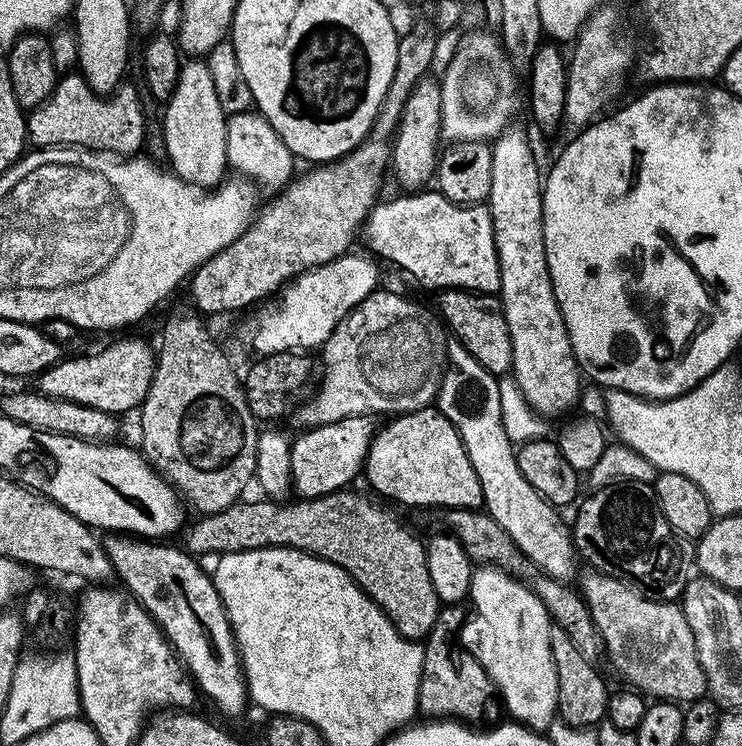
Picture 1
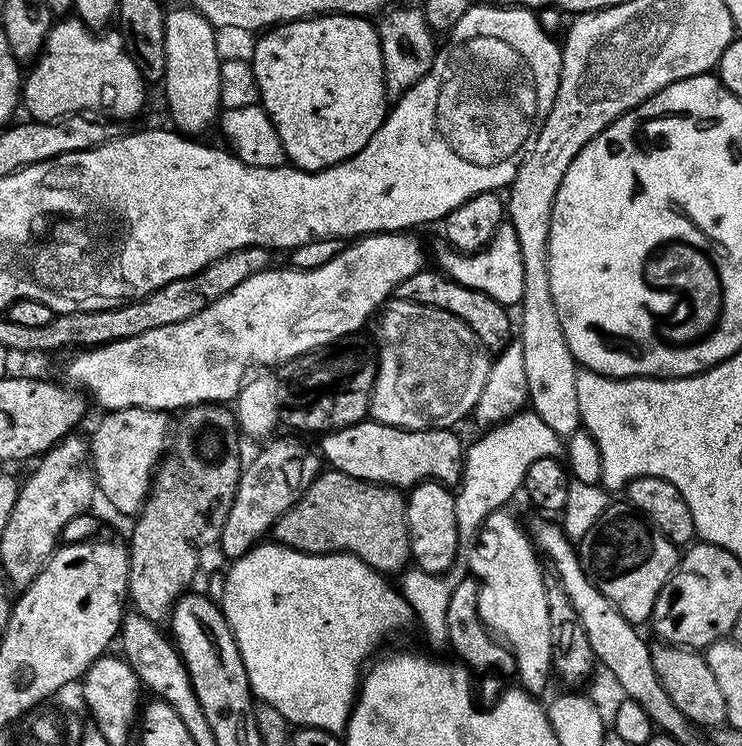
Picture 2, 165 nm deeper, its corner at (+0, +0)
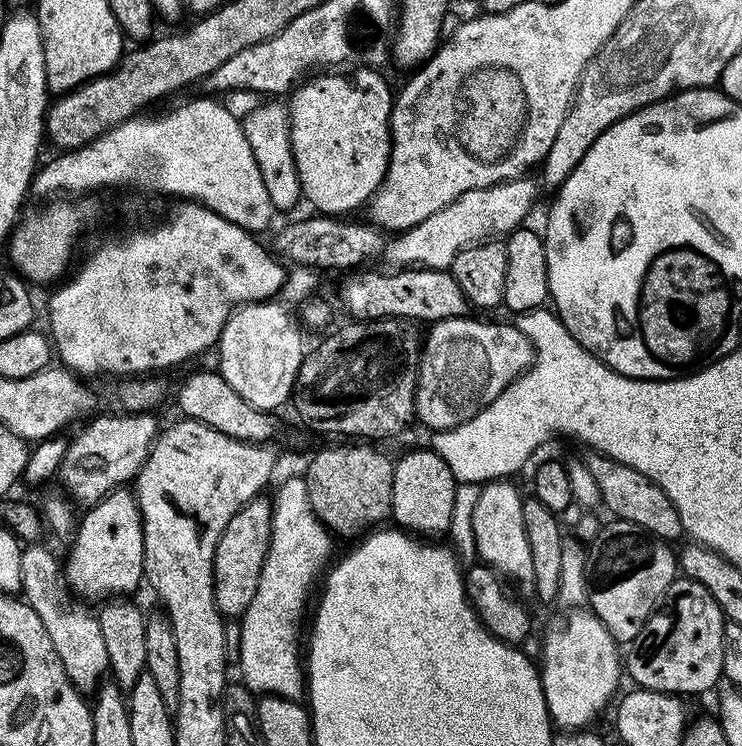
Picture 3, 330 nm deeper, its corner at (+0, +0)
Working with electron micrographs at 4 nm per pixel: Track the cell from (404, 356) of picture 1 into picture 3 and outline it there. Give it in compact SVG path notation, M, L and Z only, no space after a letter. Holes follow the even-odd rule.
M459 316L449 320L437 320L435 324L427 329L426 335L422 340L420 350L420 369L416 379L416 415L417 421L428 427L432 432L445 432L447 428L458 426L474 414L478 414L506 386L510 386L522 373L528 371L534 359L534 349L532 344L518 330L515 323L508 324L483 324L480 320L472 320L468 316Z

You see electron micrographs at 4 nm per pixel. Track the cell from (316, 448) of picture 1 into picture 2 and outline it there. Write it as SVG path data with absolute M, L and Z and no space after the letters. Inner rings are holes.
M288 438L273 439L254 459L243 467L235 500L224 529L218 534L218 544L229 561L245 556L267 535L278 518L304 496L305 490L317 479L322 470L322 460L317 451L308 452L306 445Z

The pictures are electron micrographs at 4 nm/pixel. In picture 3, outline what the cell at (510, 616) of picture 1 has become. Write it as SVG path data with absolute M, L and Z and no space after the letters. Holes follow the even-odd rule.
M507 479L491 481L480 488L478 502L474 502L472 525L476 555L489 564L501 577L513 576L526 590L534 582L534 565L530 559L530 546L526 543L526 526L522 526L522 506L525 497Z

